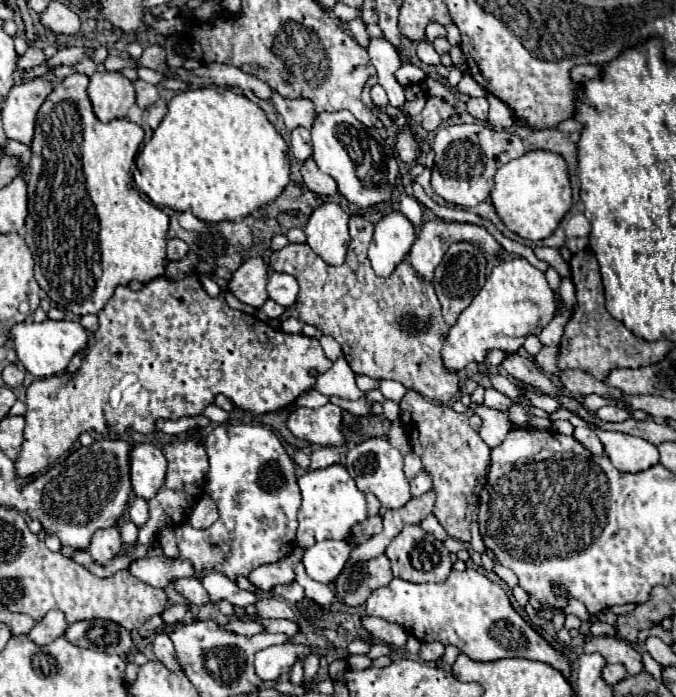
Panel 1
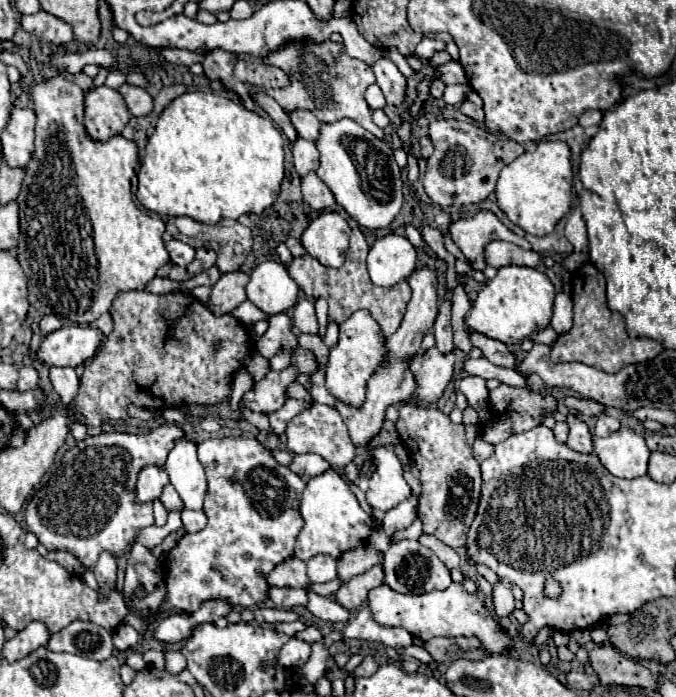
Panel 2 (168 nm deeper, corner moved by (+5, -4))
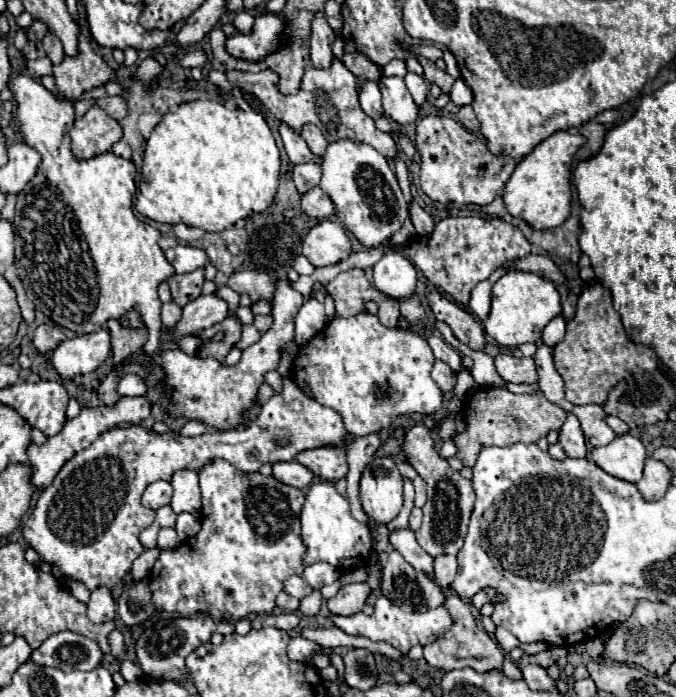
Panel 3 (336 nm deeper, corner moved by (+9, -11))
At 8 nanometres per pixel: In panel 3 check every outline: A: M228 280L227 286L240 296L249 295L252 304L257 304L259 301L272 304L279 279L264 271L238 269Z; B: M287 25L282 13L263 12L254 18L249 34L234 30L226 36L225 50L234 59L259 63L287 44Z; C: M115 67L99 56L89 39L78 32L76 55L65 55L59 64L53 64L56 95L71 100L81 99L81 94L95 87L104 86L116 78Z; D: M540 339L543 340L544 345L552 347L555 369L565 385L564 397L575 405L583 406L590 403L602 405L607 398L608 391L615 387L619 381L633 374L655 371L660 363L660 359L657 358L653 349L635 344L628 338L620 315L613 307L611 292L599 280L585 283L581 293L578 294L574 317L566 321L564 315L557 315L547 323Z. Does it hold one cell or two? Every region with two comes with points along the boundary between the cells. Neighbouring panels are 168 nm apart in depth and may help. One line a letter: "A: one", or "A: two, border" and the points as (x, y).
A: one
B: one
C: one
D: two, border (567, 321), (565, 323), (564, 336), (552, 347)

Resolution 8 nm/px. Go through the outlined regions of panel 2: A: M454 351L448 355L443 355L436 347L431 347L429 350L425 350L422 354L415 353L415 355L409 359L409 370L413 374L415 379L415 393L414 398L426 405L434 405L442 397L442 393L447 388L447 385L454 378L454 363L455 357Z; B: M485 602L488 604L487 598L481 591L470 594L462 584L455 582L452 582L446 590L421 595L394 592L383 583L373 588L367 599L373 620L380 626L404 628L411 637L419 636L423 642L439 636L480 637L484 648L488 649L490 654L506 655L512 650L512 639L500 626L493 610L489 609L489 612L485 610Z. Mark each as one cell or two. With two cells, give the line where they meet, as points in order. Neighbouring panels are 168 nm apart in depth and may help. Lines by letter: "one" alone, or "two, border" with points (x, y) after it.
A: one
B: one

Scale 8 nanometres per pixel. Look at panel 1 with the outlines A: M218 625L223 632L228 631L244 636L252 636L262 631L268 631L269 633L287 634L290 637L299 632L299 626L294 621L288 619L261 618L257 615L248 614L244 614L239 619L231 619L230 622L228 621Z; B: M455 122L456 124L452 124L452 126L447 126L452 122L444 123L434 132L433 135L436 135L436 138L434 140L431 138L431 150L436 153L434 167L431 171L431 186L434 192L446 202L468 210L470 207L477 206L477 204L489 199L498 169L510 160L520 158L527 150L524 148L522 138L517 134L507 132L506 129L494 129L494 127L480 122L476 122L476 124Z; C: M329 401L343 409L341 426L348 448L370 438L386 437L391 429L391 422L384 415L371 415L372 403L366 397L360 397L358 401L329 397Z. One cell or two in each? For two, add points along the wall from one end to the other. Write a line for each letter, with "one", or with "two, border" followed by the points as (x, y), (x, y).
A: two, border (240, 618), (246, 621), (255, 621), (263, 630)
B: one
C: two, border (343, 410), (346, 409), (355, 415), (370, 415)

